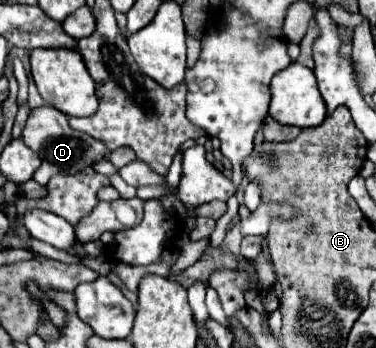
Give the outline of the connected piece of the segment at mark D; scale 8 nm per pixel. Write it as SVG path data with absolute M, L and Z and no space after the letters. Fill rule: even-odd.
M39 106L29 112L29 118L23 126L23 142L41 158L41 166L33 176L33 180L39 184L47 184L55 174L77 174L79 170L91 166L95 160L103 158L107 152L107 148L93 140L89 134L73 130L67 122L67 116L57 112L53 106Z

